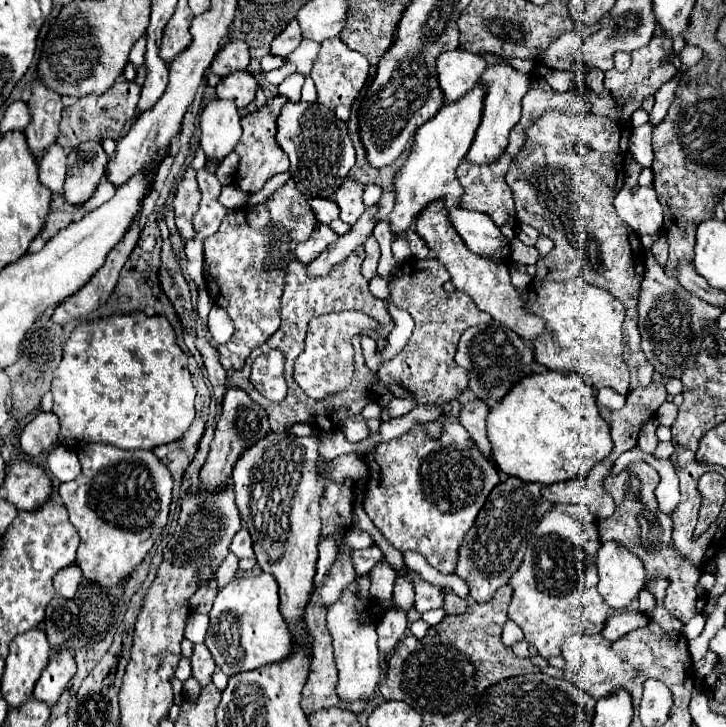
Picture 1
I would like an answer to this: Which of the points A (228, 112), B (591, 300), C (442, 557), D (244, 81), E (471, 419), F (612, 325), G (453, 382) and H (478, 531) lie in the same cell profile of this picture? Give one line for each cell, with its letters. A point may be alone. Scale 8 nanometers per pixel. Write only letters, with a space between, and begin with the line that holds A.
A
B F
C
D
E
G
H

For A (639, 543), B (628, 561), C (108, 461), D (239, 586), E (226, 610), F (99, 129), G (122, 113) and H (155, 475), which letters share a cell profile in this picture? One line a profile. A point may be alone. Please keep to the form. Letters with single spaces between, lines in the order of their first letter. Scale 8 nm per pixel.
A
B
C H
D E
F G

